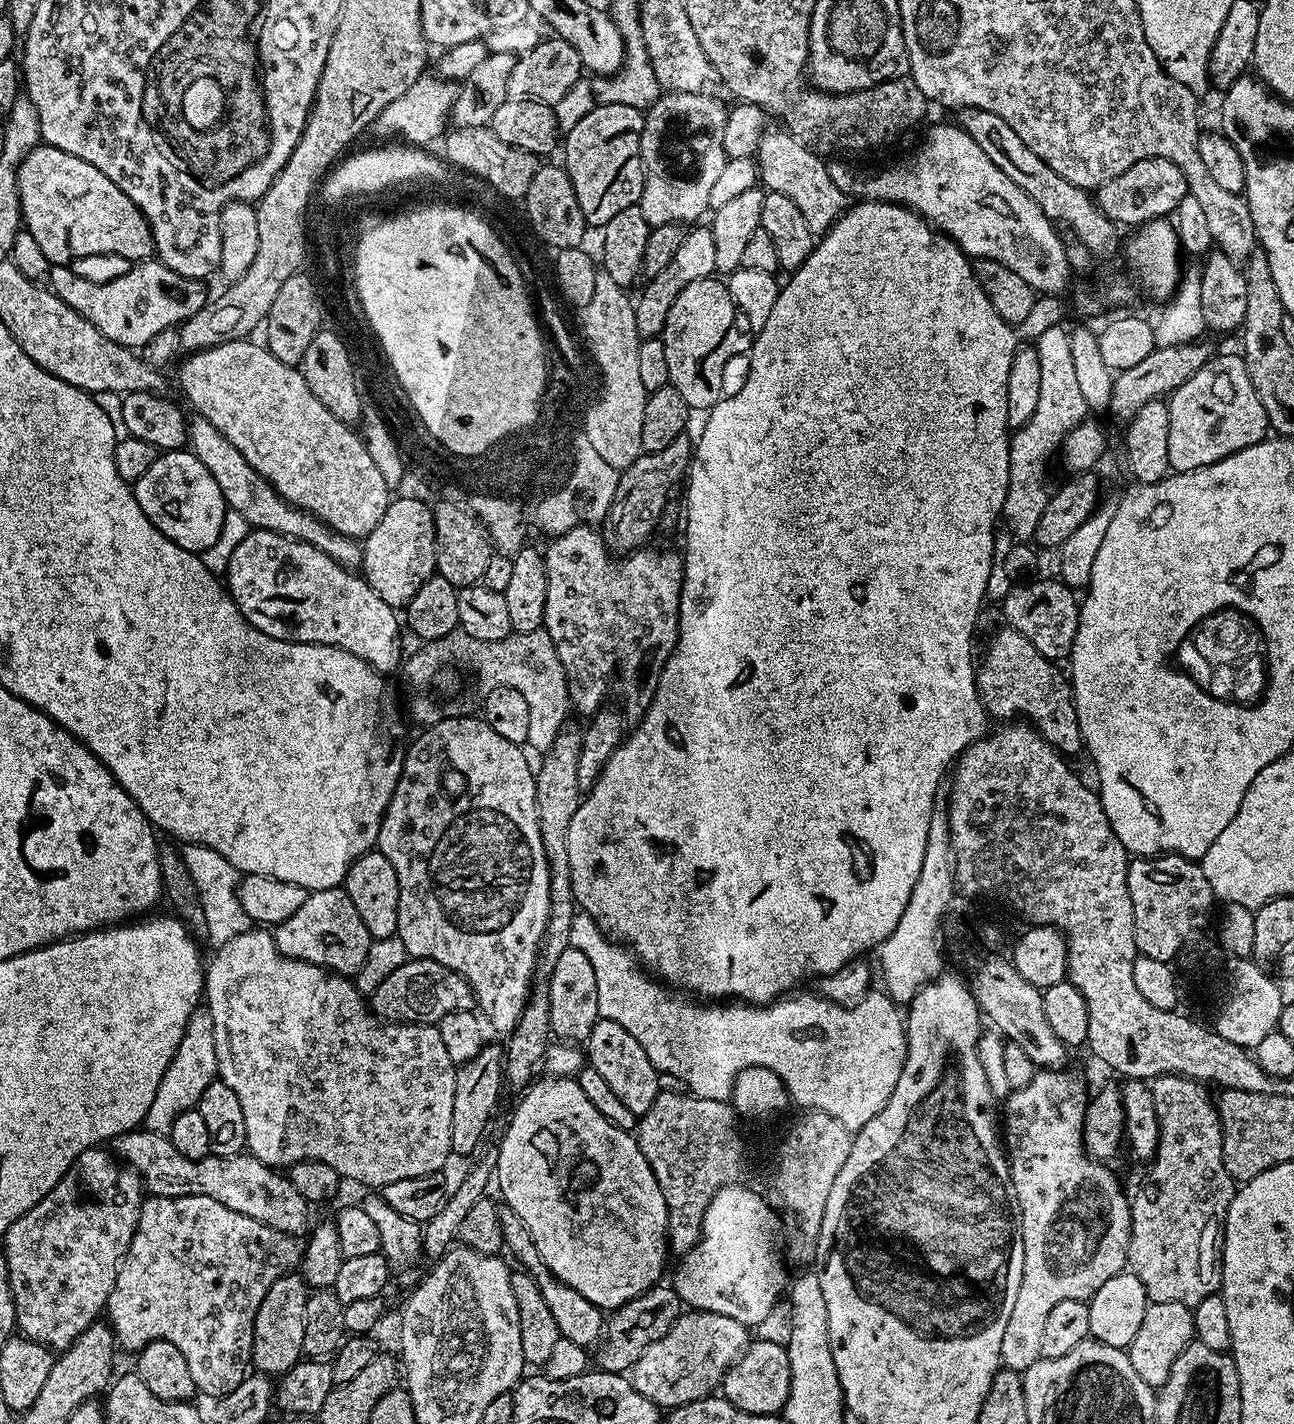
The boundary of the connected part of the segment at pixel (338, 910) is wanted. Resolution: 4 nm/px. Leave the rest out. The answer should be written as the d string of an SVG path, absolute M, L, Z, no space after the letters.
M343 887L309 892L306 902L302 902L302 906L295 914L290 914L286 922L275 925L274 935L278 950L284 956L295 960L305 960L318 965L319 968L327 968L329 972L339 972L341 976L349 978L355 977L355 972L367 962L368 955L371 954L372 947L374 947L372 935L366 930L358 910L354 910L354 902L350 902Z

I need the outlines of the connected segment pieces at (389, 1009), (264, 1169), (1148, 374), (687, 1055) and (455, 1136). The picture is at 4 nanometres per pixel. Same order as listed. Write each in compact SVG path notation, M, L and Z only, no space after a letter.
M405 959L405 964L397 966L393 972L388 972L380 980L380 985L370 992L370 1008L385 1022L407 1022L409 1024L439 1025L446 1014L455 1012L471 1012L477 1007L476 995L472 993L472 986L466 978L462 978L454 970L442 966L433 960Z
M147 1130L122 1134L111 1141L110 1148L121 1161L127 1162L140 1175L141 1180L144 1181L145 1189L153 1196L205 1196L206 1198L214 1198L214 1202L222 1202L222 1206L230 1206L230 1210L238 1210L238 1214L246 1214L246 1218L254 1218L254 1222L262 1222L274 1230L289 1234L300 1234L304 1227L306 1227L305 1229L309 1227L308 1208L310 1208L310 1204L309 1201L302 1198L302 1194L298 1194L294 1182L289 1180L283 1171L271 1168L269 1164L264 1164L250 1154L238 1156L213 1156L209 1154L201 1160L182 1158L182 1154L178 1154L178 1150L174 1150L174 1146L165 1133Z
M1165 343L1163 346L1156 347L1142 362L1138 362L1138 366L1130 366L1130 370L1119 373L1114 379L1111 415L1116 415L1121 422L1127 422L1134 414L1138 414L1138 410L1142 410L1142 406L1146 406L1146 402L1167 397L1175 392L1178 386L1182 386L1182 382L1198 374L1198 370L1202 370L1204 363L1212 359L1214 349L1204 343Z
M583 914L573 918L568 947L582 950L582 954L590 958L590 966L594 966L600 1019L618 1022L618 1026L627 1030L638 1041L638 1046L646 1050L646 1058L650 1058L657 1072L681 1080L685 1084L681 1085L693 1096L727 1101L732 1095L732 1083L742 1070L774 1070L793 1105L801 1104L804 1110L815 1109L830 1114L855 1134L870 1122L870 1118L874 1118L874 1114L878 1114L878 1110L882 1110L882 1106L886 1106L890 1094L894 1094L894 1086L898 1086L908 1049L906 1020L884 992L869 990L863 999L848 1007L813 994L800 996L797 1000L780 998L763 1006L749 1006L744 1002L708 1002L705 1008L696 1008L695 999L680 994L667 996L665 985L649 975L625 945L609 940L594 918Z
M492 1042L485 1043L484 1049L480 1051L474 1058L470 1058L470 1062L459 1065L456 1069L456 1085L454 1086L454 1119L450 1122L450 1142L452 1143L453 1153L458 1157L468 1156L480 1144L480 1139L484 1136L484 1131L488 1128L488 1119L492 1116L492 1111L496 1108L496 1103L500 1100L500 1084L502 1088L502 1081L504 1080L504 1048L501 1045L492 1044Z

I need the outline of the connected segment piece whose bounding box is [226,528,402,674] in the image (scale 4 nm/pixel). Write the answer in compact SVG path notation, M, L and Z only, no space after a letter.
M257 528L249 531L246 538L242 538L242 542L234 549L234 554L230 558L230 566L226 573L226 591L231 596L232 601L238 606L238 610L247 618L255 628L262 634L266 634L275 640L292 640L295 644L329 644L335 648L346 650L350 654L354 654L358 658L362 658L367 664L376 669L381 674L389 674L396 667L400 668L402 659L400 660L400 624L402 628L402 620L398 617L397 609L392 608L386 602L382 602L382 598L378 598L378 594L374 594L374 590L370 590L370 586L364 581L363 575L357 574L353 569L345 568L343 564L339 564L334 558L330 558L330 554L326 554L314 546L310 542L295 540L290 536L283 536L277 532L271 532L265 528Z

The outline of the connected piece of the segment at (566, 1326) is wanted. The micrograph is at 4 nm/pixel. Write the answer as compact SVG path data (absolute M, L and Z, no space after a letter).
M506 1206L501 1207L500 1221L507 1251L512 1251L525 1264L521 1265L535 1276L538 1290L542 1290L542 1298L546 1298L546 1306L550 1306L550 1315L554 1318L554 1322L558 1322L561 1337L570 1342L578 1342L578 1346L583 1348L595 1345L599 1341L606 1323L606 1316L602 1309L594 1302L590 1302L590 1298L582 1298L582 1294L578 1294L578 1290L566 1286L557 1276L553 1276L549 1272L538 1254L538 1246L534 1246L534 1238L530 1238L530 1230L526 1230L522 1218L518 1218L518 1214L514 1214L514 1210L510 1210Z

